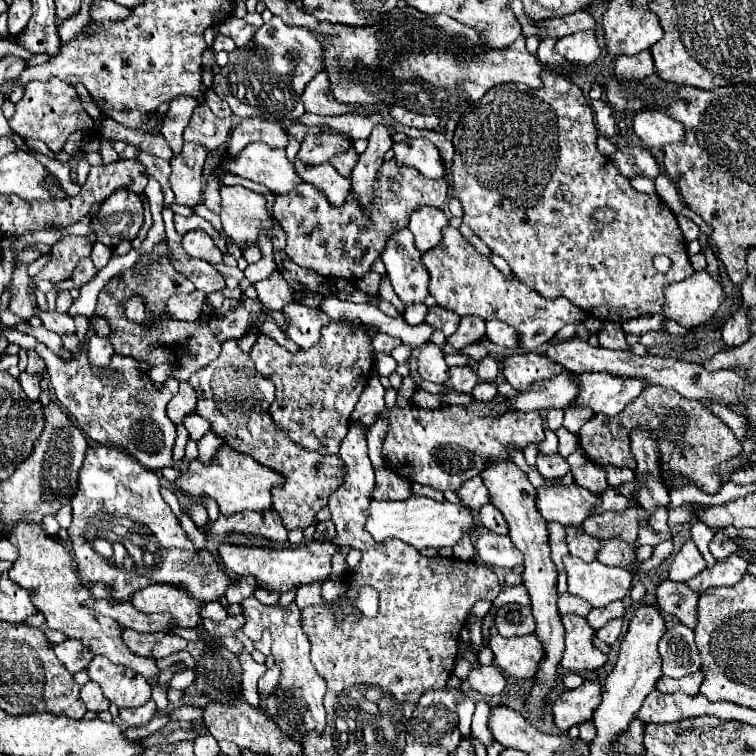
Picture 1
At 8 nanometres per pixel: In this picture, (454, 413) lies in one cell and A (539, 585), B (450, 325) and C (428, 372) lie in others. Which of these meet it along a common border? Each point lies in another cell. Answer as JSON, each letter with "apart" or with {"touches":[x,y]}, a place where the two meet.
{"A":{"touches":[490,461]},"B":"apart","C":"apart"}

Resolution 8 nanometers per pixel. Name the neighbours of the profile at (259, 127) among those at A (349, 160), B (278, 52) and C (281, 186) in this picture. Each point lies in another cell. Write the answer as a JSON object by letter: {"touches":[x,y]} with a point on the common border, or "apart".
{"A":"apart","B":{"touches":[260,117]},"C":{"touches":[253,142]}}

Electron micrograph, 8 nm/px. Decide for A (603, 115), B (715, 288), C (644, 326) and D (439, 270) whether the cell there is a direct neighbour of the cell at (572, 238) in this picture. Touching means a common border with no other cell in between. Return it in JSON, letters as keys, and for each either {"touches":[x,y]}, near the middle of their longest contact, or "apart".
{"A":{"touches":[593,117]},"B":{"touches":[669,284]},"C":{"touches":[642,315]},"D":{"touches":[552,299]}}

